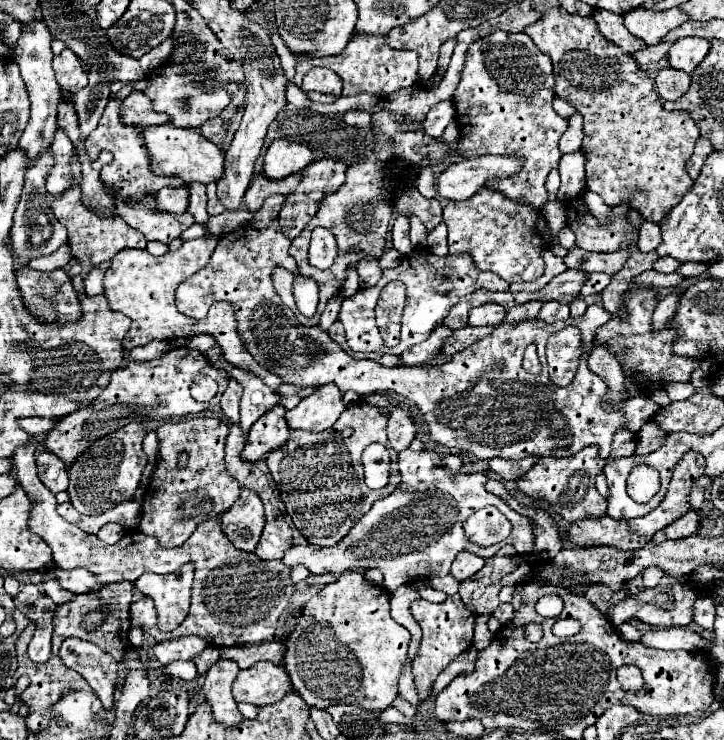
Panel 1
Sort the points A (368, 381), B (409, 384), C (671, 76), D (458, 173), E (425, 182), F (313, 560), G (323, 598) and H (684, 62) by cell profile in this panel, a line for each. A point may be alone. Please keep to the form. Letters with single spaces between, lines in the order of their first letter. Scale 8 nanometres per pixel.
A B
C
D
E
F
G
H

